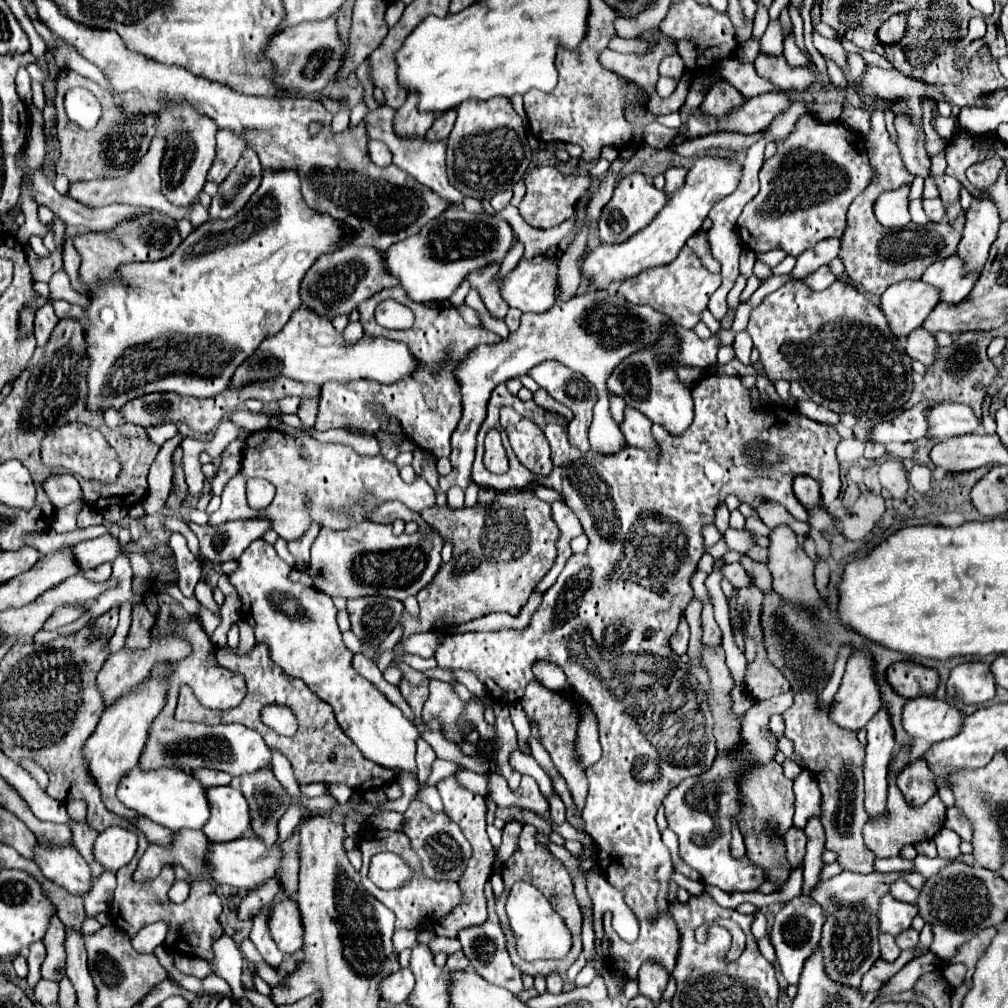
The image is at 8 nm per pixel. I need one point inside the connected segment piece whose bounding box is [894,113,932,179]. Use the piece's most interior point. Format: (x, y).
(911, 138)

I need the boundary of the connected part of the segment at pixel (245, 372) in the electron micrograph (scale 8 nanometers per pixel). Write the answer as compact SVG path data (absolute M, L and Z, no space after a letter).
M300 305L290 321L284 325L284 329L278 335L266 339L262 347L258 347L258 351L248 359L248 363L242 363L242 367L238 367L232 385L238 387L254 379L272 379L278 373L296 381L316 385L324 385L326 381L348 383L358 379L396 383L410 377L418 369L420 361L410 353L406 343L368 335L356 343L346 343L344 335L332 327L330 319L316 315L306 305Z

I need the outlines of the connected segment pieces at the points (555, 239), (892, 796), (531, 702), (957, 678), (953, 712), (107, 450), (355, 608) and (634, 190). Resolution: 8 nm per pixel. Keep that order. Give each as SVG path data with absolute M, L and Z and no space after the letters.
M480 201L480 203L486 209L486 213L492 213L492 215L496 213L514 227L518 239L526 245L526 251L524 251L522 259L534 259L540 253L544 255L548 251L548 247L558 245L570 233L570 229L574 229L574 219L568 219L566 223L562 223L558 227L552 227L552 229L534 229L520 217L518 209L512 207L512 205L504 207L502 211L494 211L490 201Z
M890 783L888 785L888 819L878 819L874 825L872 821L868 821L868 825L864 827L866 847L870 847L870 851L874 851L876 857L894 857L900 853L904 845L914 845L920 841L934 839L934 835L944 827L944 815L946 815L946 807L938 795L930 797L920 807L910 807L902 791L898 789L898 785Z
M532 681L526 687L526 693L524 693L520 703L522 703L528 719L538 723L538 729L540 729L540 735L542 735L542 745L550 753L558 773L566 779L568 789L572 793L574 811L580 813L584 809L584 801L586 801L586 793L588 793L588 779L586 779L584 769L578 763L578 753L576 753L576 737L578 737L578 723L580 723L578 705L568 695L554 693L546 687L542 687L538 681Z
M970 661L958 665L950 673L950 685L954 685L956 695L964 703L984 703L994 697L994 675L990 671L990 665L980 661Z
M914 697L908 699L902 713L904 729L912 737L920 737L928 743L938 743L958 735L964 715L954 705L934 697Z
M66 423L60 429L48 433L42 441L42 463L46 467L62 467L84 479L96 479L102 483L115 482L120 474L120 463L114 455L114 449L106 443L98 429L84 423Z
M348 599L348 613L354 635L370 645L378 645L400 621L404 605L396 599Z
M628 173L626 177L622 177L618 181L612 199L602 209L602 215L598 219L600 239L604 243L624 243L636 231L644 229L664 205L666 205L664 191L658 191L654 187L654 183L646 175L642 175L642 173Z

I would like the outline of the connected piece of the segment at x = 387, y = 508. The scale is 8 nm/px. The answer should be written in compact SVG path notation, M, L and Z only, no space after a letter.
M398 501L384 503L378 511L370 513L368 519L374 521L374 523L392 523L392 521L396 521L396 519L402 519L404 523L408 523L408 521L416 521L418 527L420 527L420 531L424 531L424 533L430 531L430 525L428 525L418 513L414 513L414 511L406 509L406 507L402 507L402 503L398 503Z

